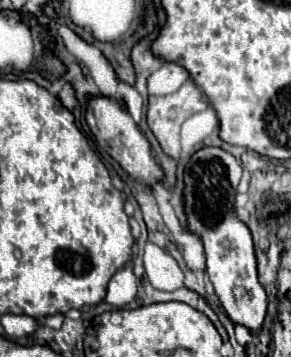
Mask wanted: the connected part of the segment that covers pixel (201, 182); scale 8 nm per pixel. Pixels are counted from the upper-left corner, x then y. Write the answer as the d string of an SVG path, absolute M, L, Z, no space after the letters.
M202 148L192 154L190 162L184 168L184 200L188 228L190 232L198 234L204 242L206 272L210 282L214 284L214 292L224 312L234 324L240 322L250 332L260 332L266 318L266 292L258 282L250 230L232 212L240 176L242 166L230 152L222 148Z

